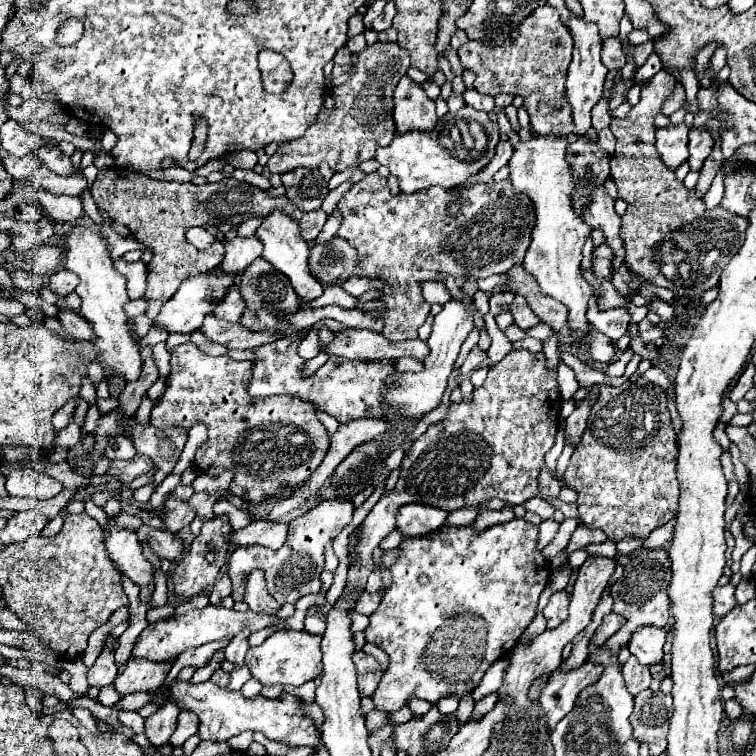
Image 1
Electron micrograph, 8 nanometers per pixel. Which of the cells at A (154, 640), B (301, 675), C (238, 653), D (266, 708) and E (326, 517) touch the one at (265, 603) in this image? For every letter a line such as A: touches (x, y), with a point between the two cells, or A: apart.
A: touches (261, 612)
B: apart
C: apart
D: apart
E: touches (265, 585)

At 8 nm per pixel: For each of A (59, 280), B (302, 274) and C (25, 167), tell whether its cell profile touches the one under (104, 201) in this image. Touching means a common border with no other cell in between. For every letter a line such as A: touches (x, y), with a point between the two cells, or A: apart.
A: apart
B: touches (292, 218)
C: apart

